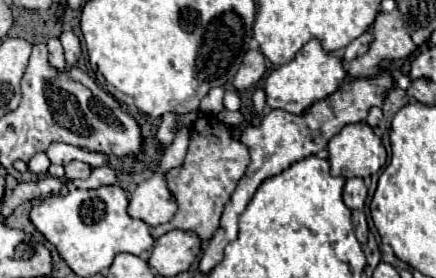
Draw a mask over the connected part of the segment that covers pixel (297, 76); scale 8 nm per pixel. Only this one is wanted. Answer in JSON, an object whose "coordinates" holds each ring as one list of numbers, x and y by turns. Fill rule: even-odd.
{"coordinates":[[312,39,296,53,296,57,290,63,276,67,268,75,268,79,264,83,266,105,272,109,284,109,288,113,300,115,312,103,330,97,344,83,344,79,346,79,346,69,344,69,342,57,336,53,324,51,322,43,318,39]]}

